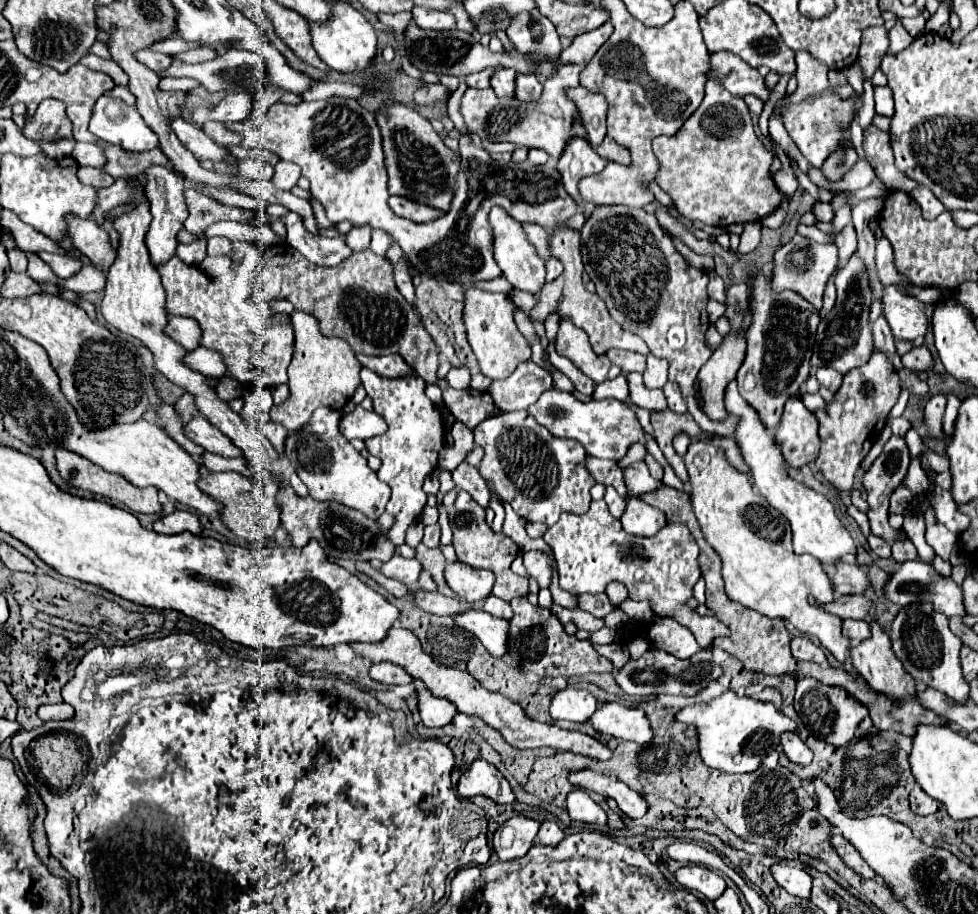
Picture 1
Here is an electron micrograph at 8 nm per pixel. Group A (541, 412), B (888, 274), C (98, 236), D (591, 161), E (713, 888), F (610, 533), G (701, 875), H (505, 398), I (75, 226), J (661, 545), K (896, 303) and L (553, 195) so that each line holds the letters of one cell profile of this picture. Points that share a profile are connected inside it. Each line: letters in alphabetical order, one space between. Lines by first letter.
A
B
C I
D
E G
F J
H
K
L

